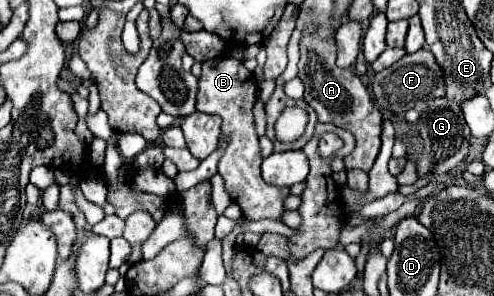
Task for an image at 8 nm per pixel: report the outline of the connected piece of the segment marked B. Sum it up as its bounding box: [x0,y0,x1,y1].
[197,55,289,221]

